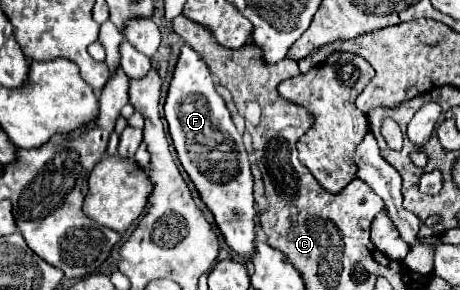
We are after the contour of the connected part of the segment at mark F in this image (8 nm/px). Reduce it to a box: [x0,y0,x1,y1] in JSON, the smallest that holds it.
[164,46,258,258]

